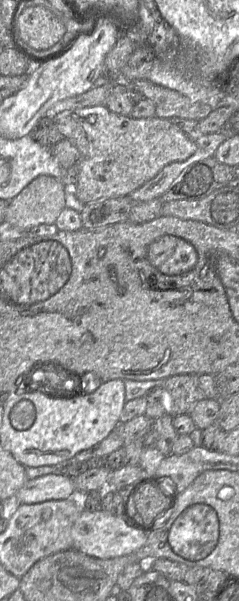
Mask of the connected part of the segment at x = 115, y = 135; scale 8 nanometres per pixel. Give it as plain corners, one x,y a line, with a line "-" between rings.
96,105
64,110
54,117
54,122
64,138
79,150
79,178
73,192
82,204
130,195
153,178
166,165
186,160
196,151
194,138
177,128
170,119
160,117
133,118
109,110
105,105

